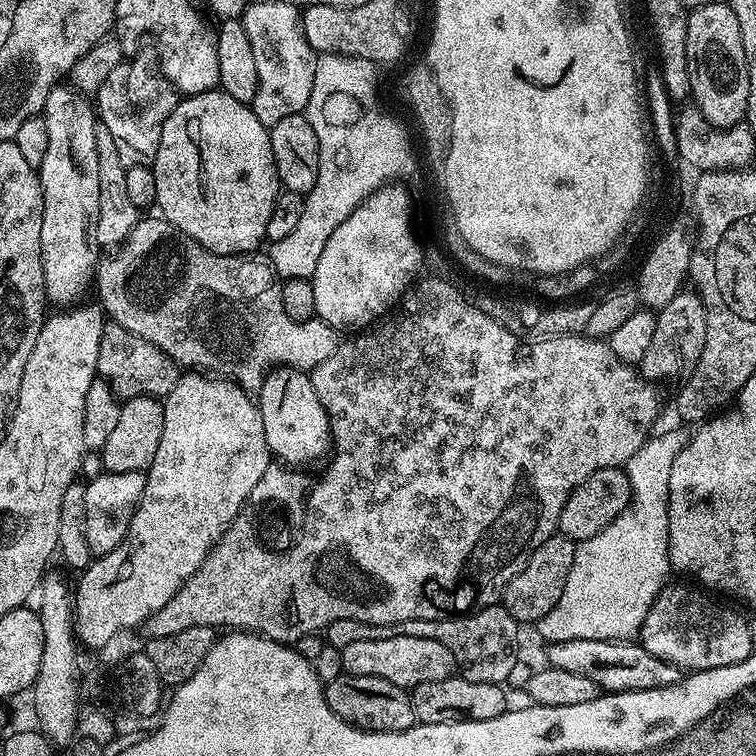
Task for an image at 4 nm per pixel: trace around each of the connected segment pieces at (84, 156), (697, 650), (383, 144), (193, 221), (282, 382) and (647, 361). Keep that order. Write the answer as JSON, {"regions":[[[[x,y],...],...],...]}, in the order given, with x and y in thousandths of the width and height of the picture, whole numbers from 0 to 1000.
{"regions":[[[[75,114],[66,119],[56,149],[61,161],[61,209],[52,220],[53,245],[58,253],[56,272],[56,362],[58,390],[74,405],[94,403],[123,372],[130,353],[127,295],[130,294],[130,148],[112,123],[95,114]]],[[[880,771],[849,823],[844,837],[844,851],[848,854],[860,860],[860,865],[911,890],[971,881],[996,866],[992,820],[983,808],[972,810],[971,806],[940,794],[947,791],[925,776],[909,778],[905,772],[889,771]]],[[[425,73],[418,82],[415,98],[415,119],[410,119],[410,135],[405,144],[405,152],[410,167],[415,167],[415,177],[421,177],[421,241],[402,259],[399,272],[399,288],[394,292],[394,300],[380,315],[362,320],[353,329],[352,343],[360,352],[361,361],[372,372],[384,368],[399,368],[411,370],[415,357],[421,357],[421,341],[426,341],[426,331],[431,331],[431,320],[463,288],[463,283],[478,267],[485,265],[485,258],[492,249],[513,234],[532,230],[537,234],[541,218],[541,205],[536,194],[536,184],[530,173],[515,163],[508,153],[499,149],[493,139],[493,128],[497,126],[500,107],[497,107],[499,86],[487,79],[467,79],[460,74]]],[[[295,119],[269,122],[261,127],[243,127],[233,139],[233,144],[220,156],[214,167],[214,183],[209,188],[209,204],[198,220],[204,230],[204,251],[206,253],[205,274],[212,275],[210,284],[233,306],[243,312],[250,312],[257,320],[262,320],[272,331],[278,331],[290,339],[320,339],[340,332],[343,323],[351,321],[349,311],[352,299],[357,295],[357,283],[362,279],[362,267],[372,257],[368,225],[362,220],[362,198],[357,193],[357,172],[336,151],[332,140],[315,135],[315,130],[304,130]]],[[[390,487],[366,488],[351,499],[349,509],[341,516],[341,538],[347,553],[347,569],[352,569],[352,585],[356,599],[365,603],[377,615],[407,614],[411,608],[423,608],[435,602],[439,586],[439,566],[434,561],[434,549],[413,509],[413,499],[406,491]]],[[[901,384],[897,389],[892,389],[892,394],[886,394],[880,407],[868,413],[865,452],[860,452],[854,474],[847,476],[845,491],[857,500],[894,497],[909,481],[910,485],[921,483],[933,452],[934,410],[926,388],[919,384]]]]}

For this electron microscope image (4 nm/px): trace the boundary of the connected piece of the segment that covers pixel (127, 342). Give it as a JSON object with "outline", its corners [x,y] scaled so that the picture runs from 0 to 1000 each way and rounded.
{"outline":[[[143,426],[138,430],[135,458],[130,463],[131,501],[139,504],[149,522],[160,530],[172,529],[192,521],[221,521],[230,516],[238,503],[239,488],[229,476],[221,475],[204,458],[198,458],[188,447],[172,442],[161,431]]]}

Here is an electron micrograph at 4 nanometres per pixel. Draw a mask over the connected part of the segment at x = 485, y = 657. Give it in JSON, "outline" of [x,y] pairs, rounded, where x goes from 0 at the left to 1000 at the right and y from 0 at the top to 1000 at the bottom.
{"outline":[[[665,798],[651,799],[646,804],[632,804],[611,815],[597,815],[593,820],[544,820],[542,823],[521,823],[520,825],[491,825],[489,823],[468,823],[463,817],[452,817],[431,832],[433,851],[452,858],[468,849],[479,849],[489,844],[521,844],[541,841],[542,844],[574,844],[595,860],[603,872],[603,884],[622,902],[648,902],[665,906],[667,898],[683,884],[683,866],[688,862],[689,827],[665,802]]]}

